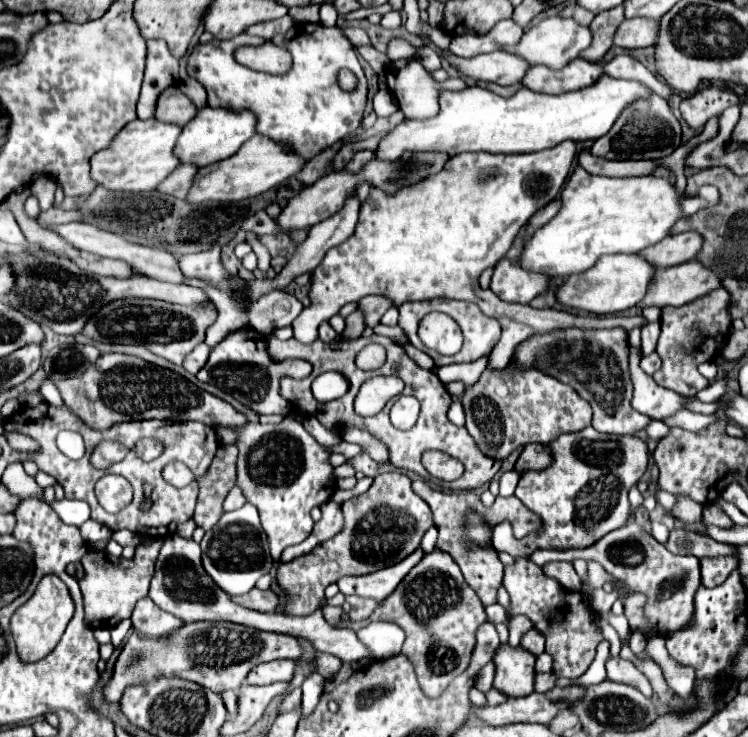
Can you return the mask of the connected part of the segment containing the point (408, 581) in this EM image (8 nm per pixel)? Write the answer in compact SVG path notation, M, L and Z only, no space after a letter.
M434 548L412 568L412 572L408 572L408 576L404 576L400 588L378 604L368 620L394 622L406 632L402 652L412 662L424 694L436 698L468 668L476 646L476 630L488 616L476 592L462 580L458 564L446 552Z

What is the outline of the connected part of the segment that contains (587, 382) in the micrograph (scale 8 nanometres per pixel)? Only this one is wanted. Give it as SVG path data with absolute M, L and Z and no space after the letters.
M564 328L558 332L546 332L540 336L530 336L526 340L526 346L520 344L520 348L516 348L514 356L510 362L514 362L518 368L528 368L534 366L538 370L542 370L544 374L570 384L578 396L582 396L586 402L590 402L592 410L594 410L594 418L592 418L592 426L598 432L604 434L636 434L638 430L646 428L650 424L650 416L644 416L640 412L636 412L630 404L632 400L632 380L630 380L630 372L628 372L628 332L624 328Z

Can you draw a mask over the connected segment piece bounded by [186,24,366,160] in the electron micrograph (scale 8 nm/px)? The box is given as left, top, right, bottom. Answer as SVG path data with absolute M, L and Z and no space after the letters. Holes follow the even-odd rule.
M296 24L284 36L274 36L270 42L286 48L294 58L292 70L284 76L272 76L272 74L266 74L266 72L256 72L256 70L250 70L248 66L242 66L240 62L236 62L236 58L234 58L236 48L240 48L240 46L262 46L266 42L268 40L264 40L264 38L240 34L240 36L230 38L230 40L210 40L206 44L194 46L194 50L188 58L186 70L188 70L190 78L194 78L196 82L200 82L206 88L208 106L254 112L256 134L268 136L270 140L278 140L282 144L286 144L286 142L292 144L292 148L296 148L296 152L300 152L300 156L304 156L306 160L314 158L324 148L334 146L336 142L340 142L342 138L350 136L352 132L356 132L360 128L360 120L362 120L364 106L366 106L366 76L364 76L364 70L358 62L358 56L356 56L352 42L346 40L338 28L326 28L322 24ZM342 68L348 68L356 76L356 88L352 92L342 90L340 84L338 84L338 74L340 74Z

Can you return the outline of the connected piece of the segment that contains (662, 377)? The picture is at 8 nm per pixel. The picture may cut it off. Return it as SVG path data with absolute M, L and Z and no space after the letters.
M718 288L716 292L708 292L708 296L700 296L700 300L692 300L690 304L678 308L666 306L662 310L662 318L660 318L662 334L656 348L656 352L662 358L662 368L654 374L654 380L660 386L674 390L680 396L696 396L700 390L704 390L710 384L698 372L698 364L716 358L718 346L722 342L722 334L726 336L730 326L728 304L730 304L730 294L724 288Z

